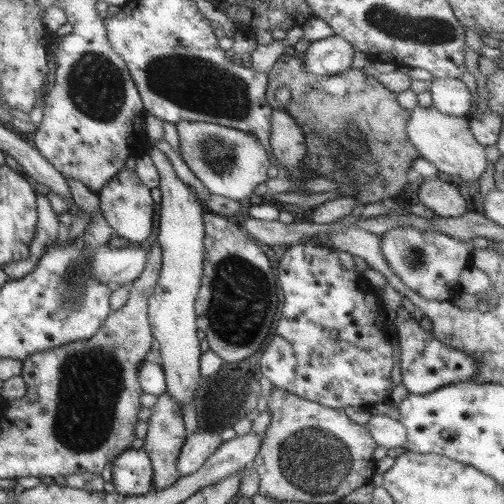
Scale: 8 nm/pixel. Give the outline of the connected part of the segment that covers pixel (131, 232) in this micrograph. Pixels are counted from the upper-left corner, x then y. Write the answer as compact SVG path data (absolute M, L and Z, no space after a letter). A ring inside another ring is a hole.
M124 167L97 192L101 213L118 237L122 237L130 243L140 243L146 241L152 234L154 198L150 196L150 189L140 180L135 170Z

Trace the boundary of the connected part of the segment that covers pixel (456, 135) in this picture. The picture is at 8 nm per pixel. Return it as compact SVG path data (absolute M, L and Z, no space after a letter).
M418 105L411 112L407 133L420 157L429 160L443 177L457 176L471 183L486 172L489 161L486 159L485 146L475 139L467 117L450 116L434 106L422 108Z

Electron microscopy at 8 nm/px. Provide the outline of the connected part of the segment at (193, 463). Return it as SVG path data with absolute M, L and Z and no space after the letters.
M198 429L194 435L188 435L176 463L180 476L193 474L204 467L204 463L220 445L222 445L221 434L210 430Z

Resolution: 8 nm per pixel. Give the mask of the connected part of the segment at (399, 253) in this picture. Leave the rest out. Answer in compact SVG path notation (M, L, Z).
M397 226L384 232L380 248L394 274L408 288L428 300L454 301L463 293L460 282L462 271L471 264L475 248L436 230L416 230L411 226Z

